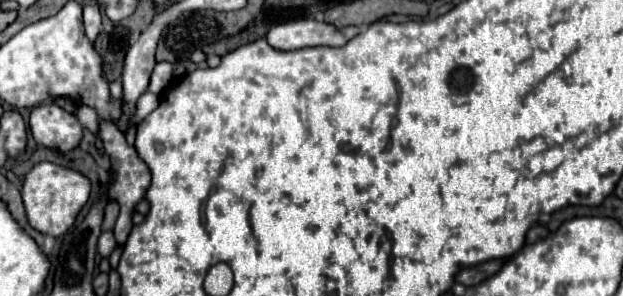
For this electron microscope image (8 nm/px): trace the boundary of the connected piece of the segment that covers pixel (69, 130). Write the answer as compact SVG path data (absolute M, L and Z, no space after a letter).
M45 103L31 109L29 129L39 145L59 153L73 151L83 139L83 127L75 115L55 103Z

